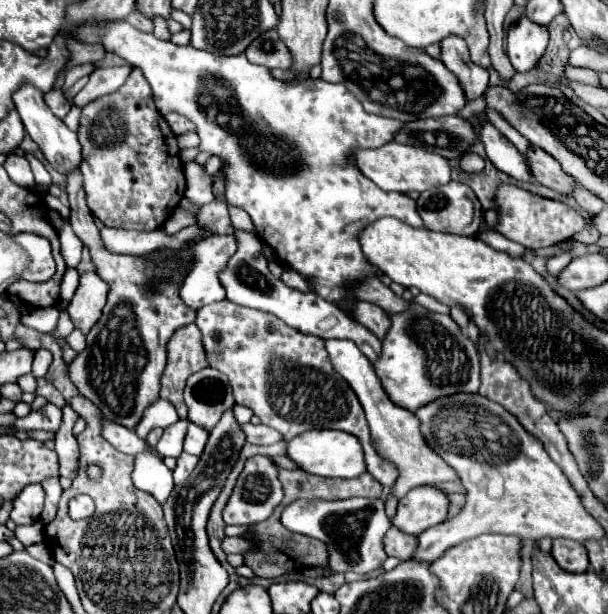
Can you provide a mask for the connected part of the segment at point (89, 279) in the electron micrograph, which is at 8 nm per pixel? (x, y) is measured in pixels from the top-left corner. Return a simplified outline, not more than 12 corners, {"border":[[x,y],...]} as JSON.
{"border":[[82,272],[68,304],[74,326],[84,334],[96,324],[108,284]]}

